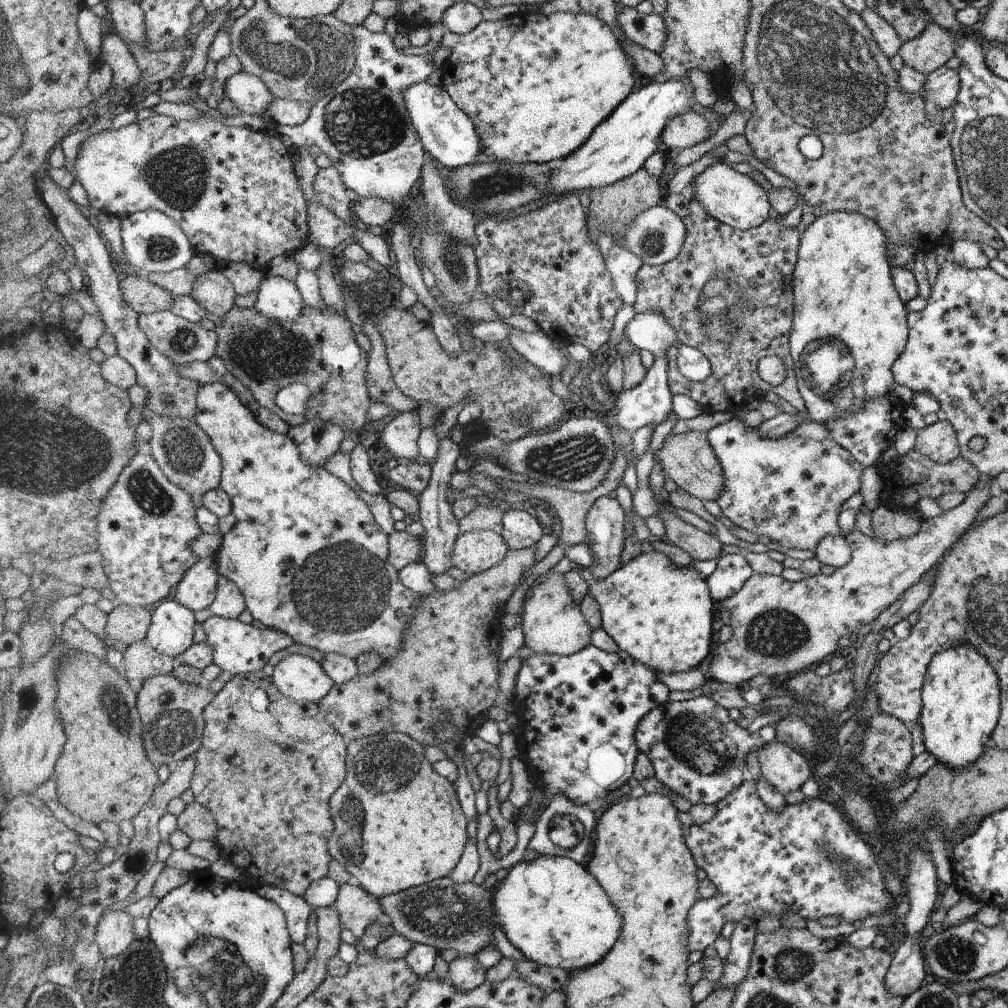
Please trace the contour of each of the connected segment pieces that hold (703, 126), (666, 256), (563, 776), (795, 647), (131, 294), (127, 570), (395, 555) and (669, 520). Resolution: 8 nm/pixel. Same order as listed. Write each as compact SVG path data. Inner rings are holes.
M690 109L686 114L680 114L668 122L660 141L670 155L706 142L712 136L710 119L709 116L697 114Z
M661 204L644 210L644 213L632 222L627 234L624 234L623 246L630 253L642 258L643 264L660 266L676 259L685 239L686 228L683 219Z
M589 645L571 656L556 654L530 654L522 662L519 677L516 678L516 694L513 710L516 722L524 727L524 740L530 744L520 744L524 754L518 757L527 765L536 784L532 800L521 809L526 820L534 818L540 808L545 808L556 794L566 796L574 804L596 807L604 798L620 789L632 776L634 762L637 762L638 746L636 730L640 720L658 708L667 705L671 690L660 682L658 674L638 663L623 651L616 654Z
M982 476L975 489L966 493L966 500L957 508L943 512L936 518L923 518L919 532L910 538L888 541L884 538L868 538L856 529L850 532L846 540L851 546L851 562L848 562L847 566L836 568L830 576L820 573L816 576L806 575L800 582L788 582L782 576L753 573L741 590L732 594L731 598L720 601L722 610L730 611L730 627L733 634L728 642L719 644L716 648L709 668L710 678L727 683L726 687L736 685L744 688L747 682L760 674L781 680L788 678L794 672L798 674L804 668L814 666L818 662L825 662L826 656L830 660L838 655L836 648L840 636L856 636L862 625L874 623L888 606L892 606L906 590L915 586L928 570L939 565L943 555L971 529L976 516L981 509L984 509L984 504L997 491L994 479L991 486L988 486L988 479L990 478Z
M147 275L123 276L122 291L126 302L132 306L141 316L172 310L174 295L164 286L149 280Z
M136 455L98 510L99 552L118 603L145 607L173 597L176 587L201 560L195 550L196 544L205 534L199 520L201 506L198 496L168 478L154 455Z
M406 531L392 532L388 538L388 563L399 572L404 566L419 561L423 551L420 544L416 535Z
M663 503L664 508L660 510L657 516L662 518L664 525L666 526L666 541L678 546L683 552L686 552L691 558L695 560L705 561L713 559L717 561L722 555L724 555L724 545L720 542L716 535L706 534L702 530L698 530L692 524L684 522L680 516L676 516L674 510L666 508L666 503Z

